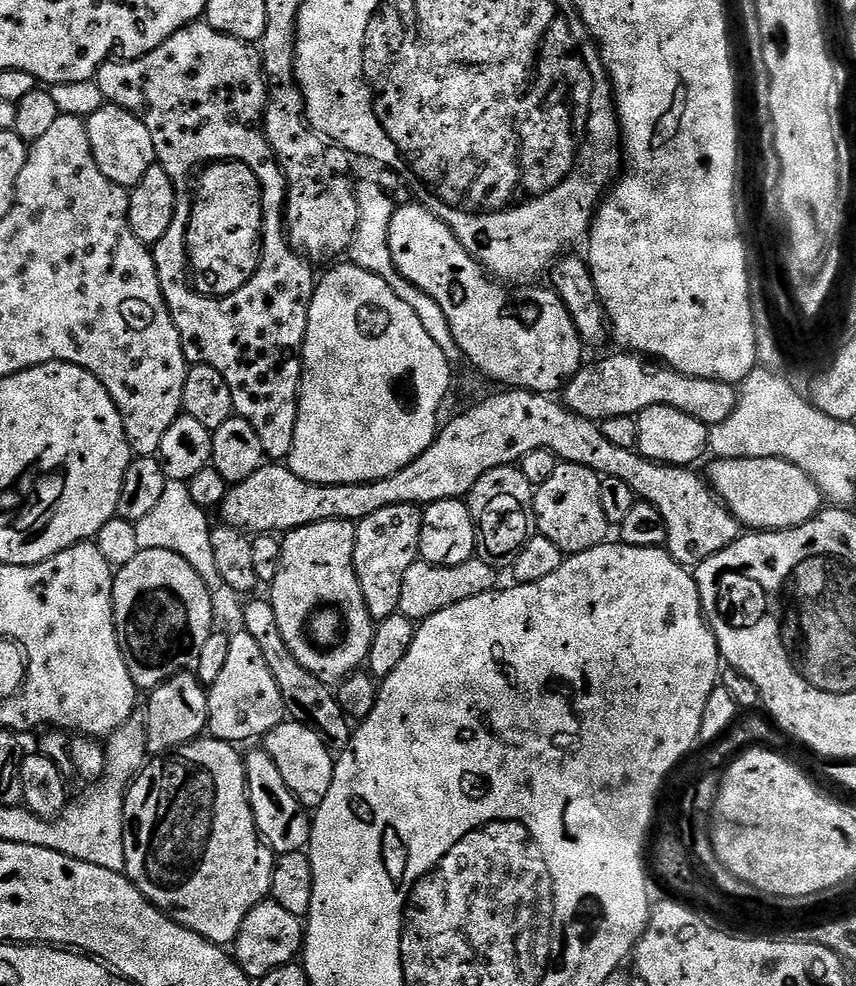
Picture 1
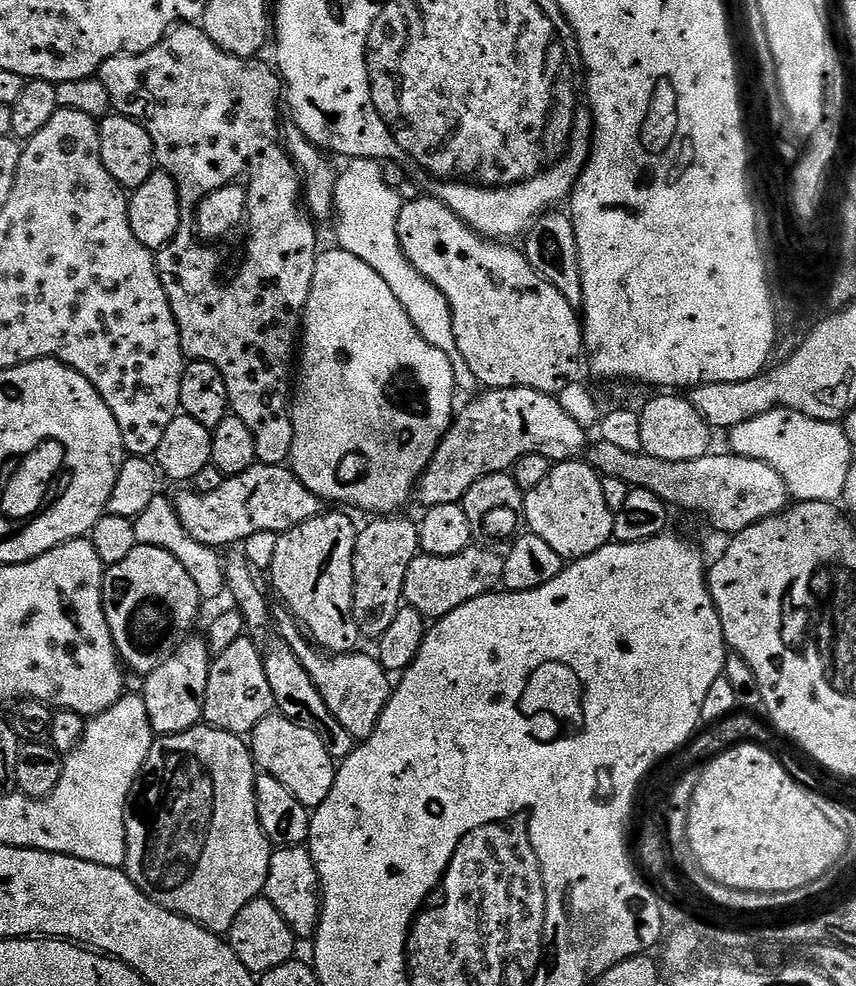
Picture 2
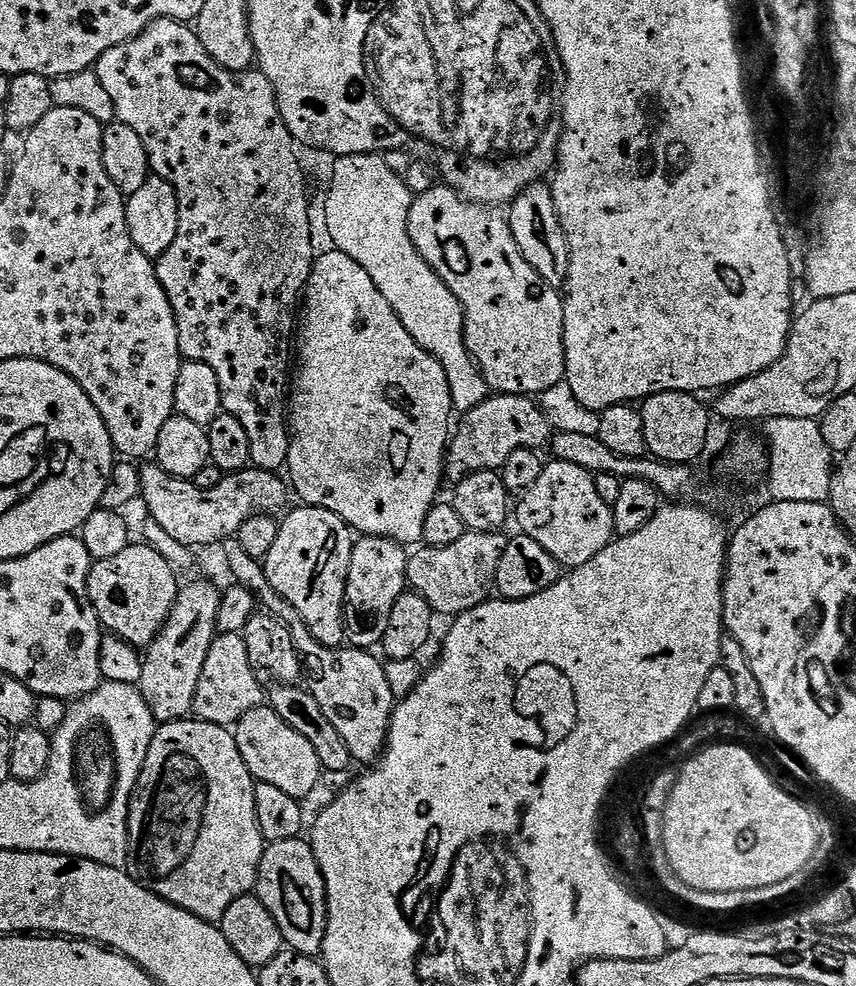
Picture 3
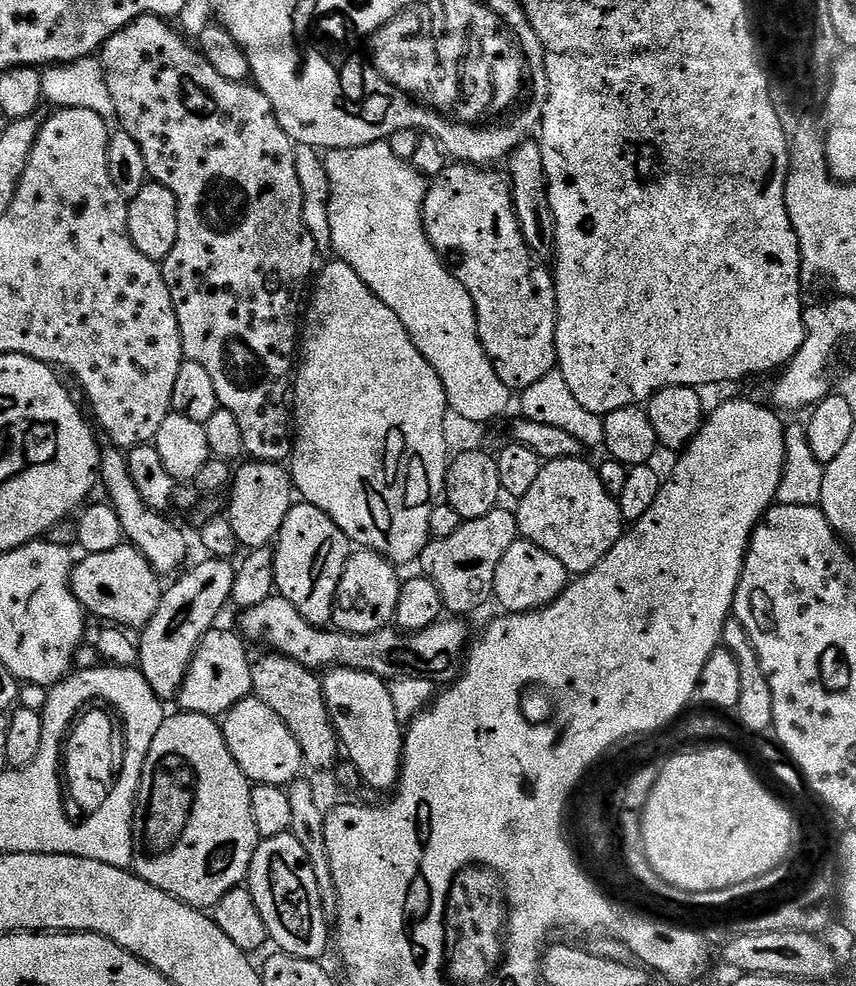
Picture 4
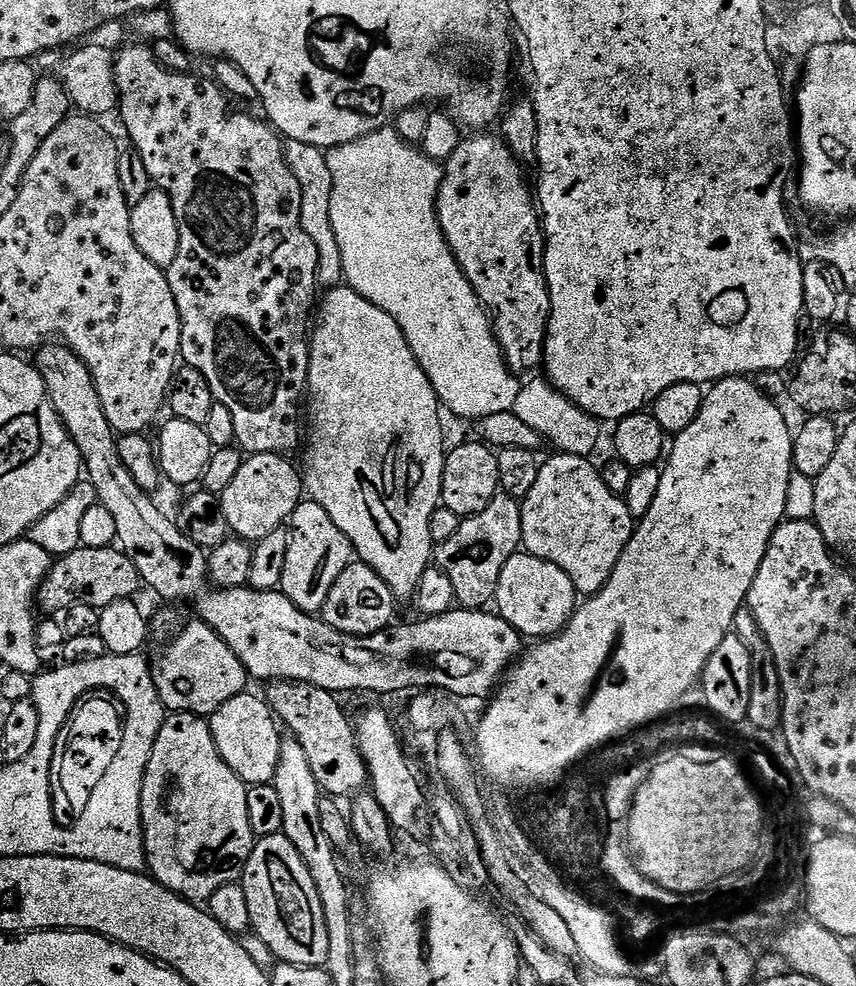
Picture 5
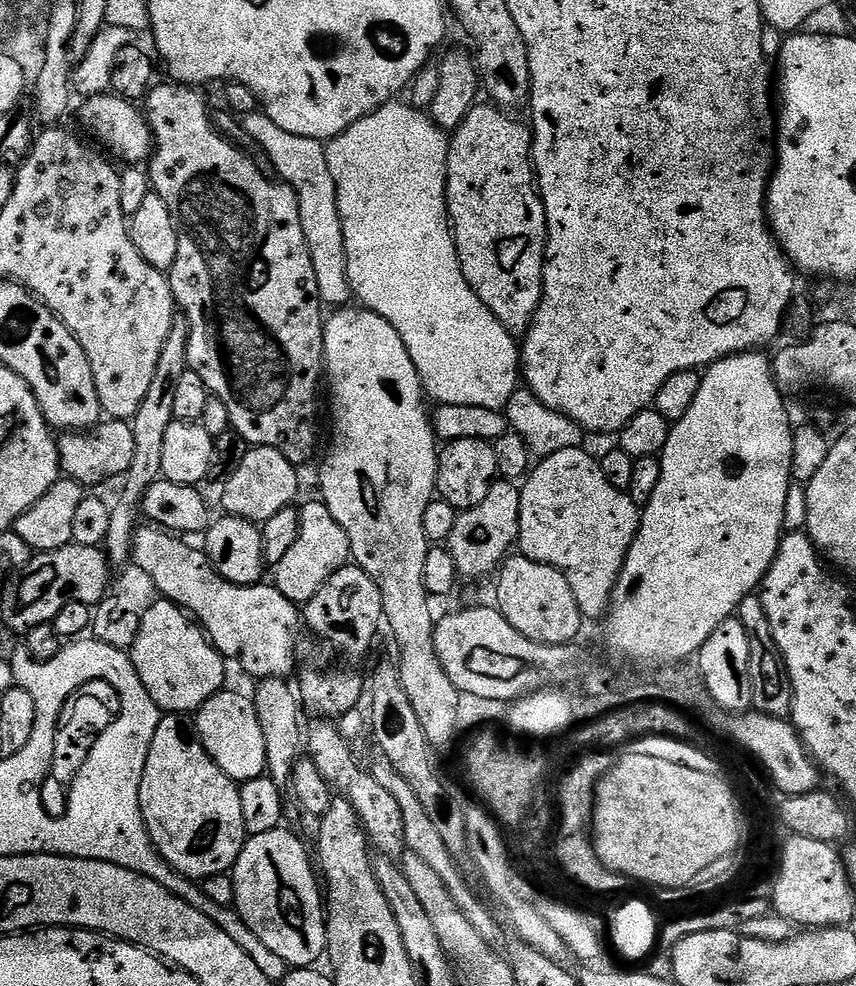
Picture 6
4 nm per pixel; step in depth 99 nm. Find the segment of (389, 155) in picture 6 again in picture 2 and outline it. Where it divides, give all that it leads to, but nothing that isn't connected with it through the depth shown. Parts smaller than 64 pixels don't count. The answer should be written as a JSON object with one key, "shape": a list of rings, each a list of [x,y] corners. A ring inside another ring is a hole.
{"shape":[[[353,160],[337,175],[334,190],[334,221],[336,220],[336,236],[339,247],[345,248],[354,258],[362,258],[370,270],[374,270],[394,290],[394,298],[402,302],[402,310],[410,314],[410,322],[430,342],[430,346],[438,346],[446,358],[450,358],[450,366],[454,366],[454,378],[457,389],[461,393],[477,391],[478,385],[466,366],[466,358],[458,354],[458,342],[454,342],[454,328],[452,326],[452,311],[438,286],[434,286],[406,258],[402,246],[398,242],[398,214],[402,201],[395,187],[384,177],[384,172],[375,160]]]}

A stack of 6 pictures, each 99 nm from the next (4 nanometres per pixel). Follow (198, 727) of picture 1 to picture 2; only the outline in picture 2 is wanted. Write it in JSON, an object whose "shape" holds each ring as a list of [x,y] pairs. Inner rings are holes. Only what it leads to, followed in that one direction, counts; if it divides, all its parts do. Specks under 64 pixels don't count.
{"shape":[[[192,634],[181,640],[165,664],[143,677],[142,695],[146,702],[146,714],[157,737],[185,732],[197,727],[204,719],[210,653],[207,639],[203,635],[196,635]]]}

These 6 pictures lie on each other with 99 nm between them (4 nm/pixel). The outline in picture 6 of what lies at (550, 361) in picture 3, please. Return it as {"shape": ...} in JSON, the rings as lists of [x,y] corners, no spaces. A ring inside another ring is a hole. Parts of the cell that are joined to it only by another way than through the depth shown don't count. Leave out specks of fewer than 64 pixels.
{"shape":[[[495,106],[487,107],[472,108],[470,114],[466,114],[466,118],[459,124],[455,132],[451,133],[448,146],[448,219],[452,226],[452,236],[456,239],[462,274],[466,274],[466,282],[470,282],[474,294],[478,294],[478,298],[482,298],[482,302],[486,306],[490,306],[490,314],[494,314],[494,318],[498,318],[498,322],[502,322],[502,326],[506,326],[513,334],[523,334],[532,325],[532,319],[544,293],[544,251],[548,245],[548,223],[544,213],[544,200],[540,196],[538,187],[538,177],[532,162],[532,133],[529,125],[525,121],[523,124],[522,121],[515,120],[512,117],[515,115],[509,114],[507,111]]]}

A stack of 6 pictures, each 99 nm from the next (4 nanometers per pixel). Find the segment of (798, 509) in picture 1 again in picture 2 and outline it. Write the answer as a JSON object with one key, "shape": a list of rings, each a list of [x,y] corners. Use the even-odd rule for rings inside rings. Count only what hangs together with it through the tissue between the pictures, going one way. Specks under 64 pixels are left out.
{"shape":[[[597,439],[587,449],[586,460],[601,476],[618,478],[626,482],[629,489],[650,490],[650,494],[658,494],[658,498],[662,498],[673,509],[685,508],[688,512],[708,516],[709,522],[718,531],[727,534],[746,530],[789,507],[788,487],[786,482],[782,482],[778,470],[754,458],[716,455],[694,458],[690,462],[665,462],[662,458],[650,458],[644,452],[622,450],[611,442]]]}

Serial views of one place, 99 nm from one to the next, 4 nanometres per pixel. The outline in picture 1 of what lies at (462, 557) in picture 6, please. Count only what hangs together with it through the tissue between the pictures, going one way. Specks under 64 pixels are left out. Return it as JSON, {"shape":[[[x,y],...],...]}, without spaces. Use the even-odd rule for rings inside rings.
{"shape":[[[417,559],[406,570],[406,578],[402,578],[401,614],[419,622],[438,614],[438,610],[446,610],[446,606],[458,606],[458,602],[466,602],[466,598],[478,598],[478,594],[493,591],[497,587],[496,572],[487,564],[487,559],[480,559],[467,560],[462,566],[434,566]]]}

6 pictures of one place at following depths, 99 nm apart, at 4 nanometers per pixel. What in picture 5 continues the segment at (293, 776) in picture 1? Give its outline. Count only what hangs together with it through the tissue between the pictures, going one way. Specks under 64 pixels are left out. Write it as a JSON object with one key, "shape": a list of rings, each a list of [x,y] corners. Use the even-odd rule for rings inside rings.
{"shape":[[[248,690],[240,692],[230,698],[230,702],[218,706],[210,718],[214,742],[226,766],[230,766],[230,770],[234,770],[245,784],[271,784],[274,770],[278,768],[282,728],[267,699],[263,695],[251,696],[250,693]]]}

